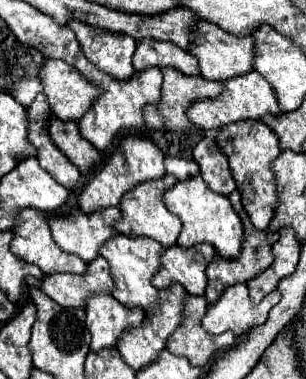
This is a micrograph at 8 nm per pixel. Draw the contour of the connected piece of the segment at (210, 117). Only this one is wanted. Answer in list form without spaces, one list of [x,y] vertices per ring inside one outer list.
[[[252,70],[250,74],[242,74],[242,78],[230,78],[230,82],[222,82],[222,94],[218,94],[218,98],[198,100],[188,110],[190,122],[202,130],[220,130],[226,124],[232,124],[238,120],[258,120],[264,114],[278,116],[280,106],[276,102],[272,86],[256,70]]]

